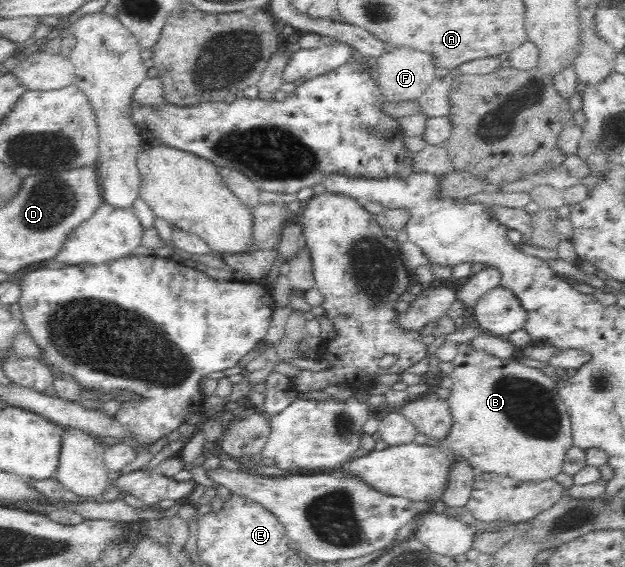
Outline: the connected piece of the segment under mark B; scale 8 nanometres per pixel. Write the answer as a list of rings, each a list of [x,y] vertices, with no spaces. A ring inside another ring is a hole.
[[[469,342],[457,346],[451,374],[453,386],[447,400],[453,424],[444,443],[459,455],[461,461],[472,467],[474,475],[496,474],[514,482],[554,480],[562,473],[564,457],[573,446],[571,419],[558,392],[560,384],[540,369],[523,365],[519,358],[505,361]]]

